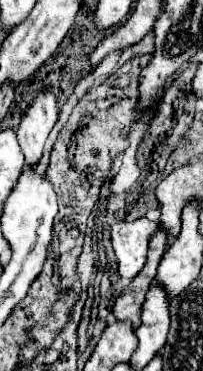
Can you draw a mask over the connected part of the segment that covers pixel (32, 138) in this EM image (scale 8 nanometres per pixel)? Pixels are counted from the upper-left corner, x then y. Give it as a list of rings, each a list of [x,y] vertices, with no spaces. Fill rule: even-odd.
[[[48,85],[36,93],[32,103],[26,107],[26,111],[22,111],[20,117],[18,143],[28,163],[40,161],[56,121],[58,121],[58,105]]]

